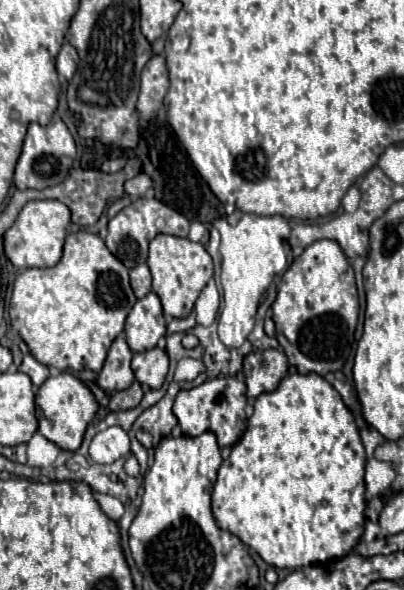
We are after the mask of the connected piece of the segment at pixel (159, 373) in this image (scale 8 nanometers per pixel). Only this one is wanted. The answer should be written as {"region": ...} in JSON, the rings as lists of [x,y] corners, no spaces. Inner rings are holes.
{"region":[[[150,349],[142,353],[134,353],[132,357],[132,371],[140,385],[148,389],[160,389],[164,377],[168,373],[168,357],[164,349]]]}

